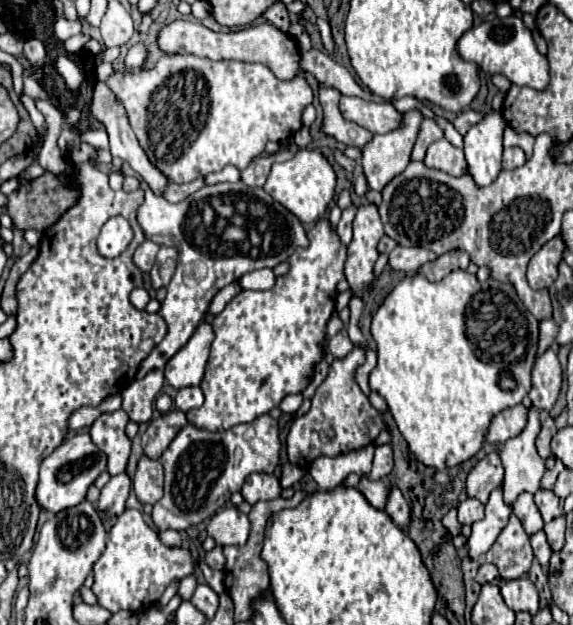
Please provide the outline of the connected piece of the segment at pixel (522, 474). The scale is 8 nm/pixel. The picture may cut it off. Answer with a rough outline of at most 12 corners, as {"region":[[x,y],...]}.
{"region":[[538,411],[500,449],[504,501],[536,493],[544,459],[536,451]]}

